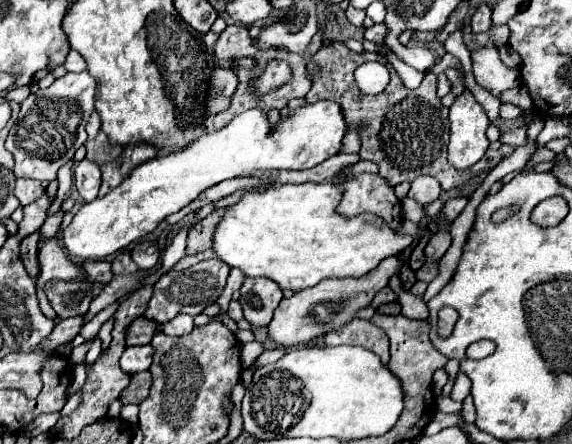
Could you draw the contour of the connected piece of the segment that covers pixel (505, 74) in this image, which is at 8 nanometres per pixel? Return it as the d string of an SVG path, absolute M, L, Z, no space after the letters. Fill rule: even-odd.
M484 47L472 53L474 63L474 79L480 87L484 87L492 97L500 97L506 89L514 89L520 85L520 73L508 69L498 55L496 47Z

